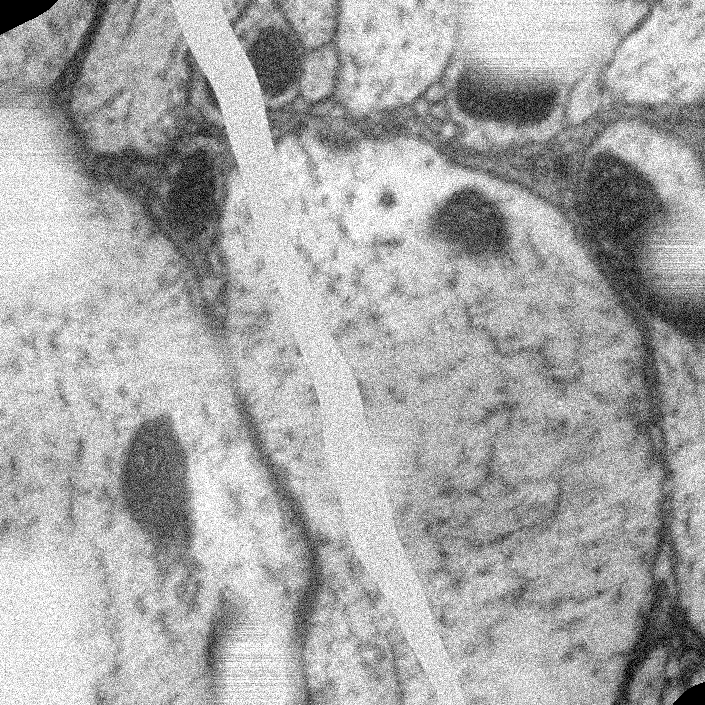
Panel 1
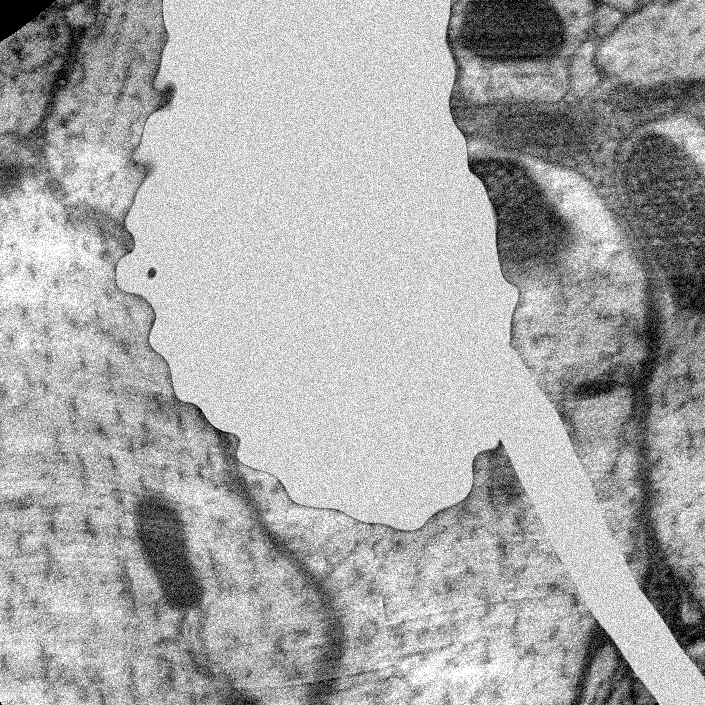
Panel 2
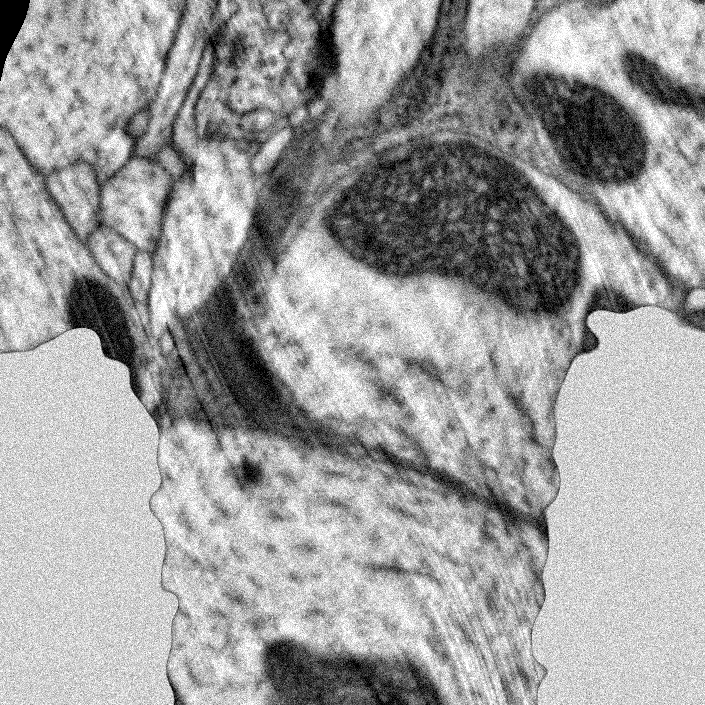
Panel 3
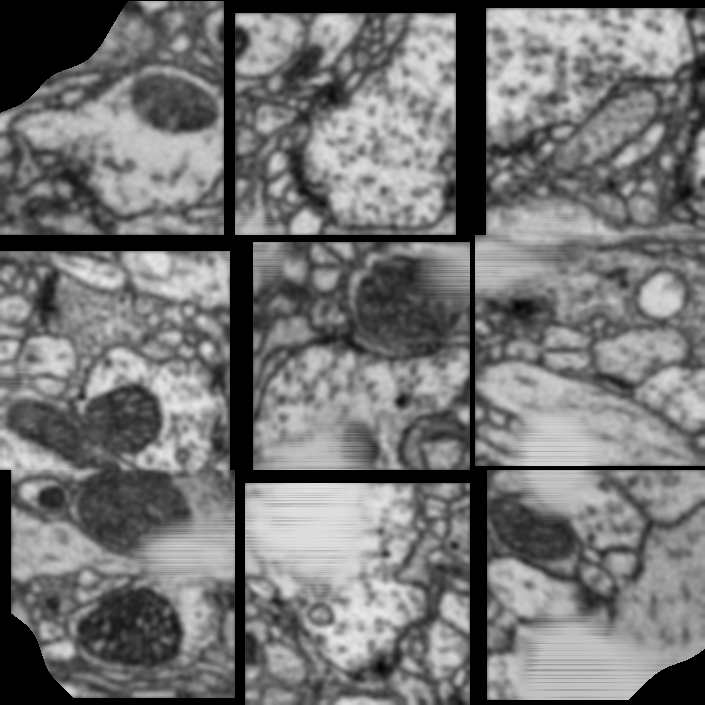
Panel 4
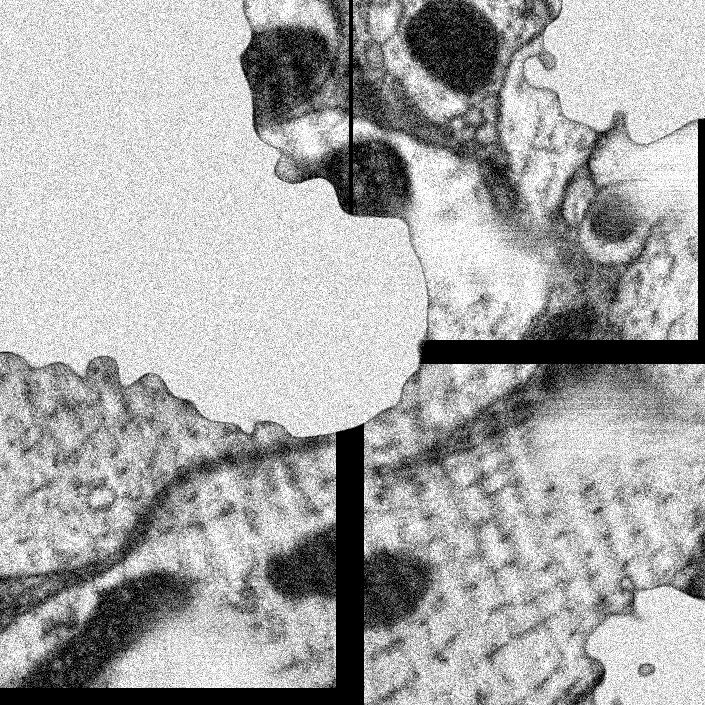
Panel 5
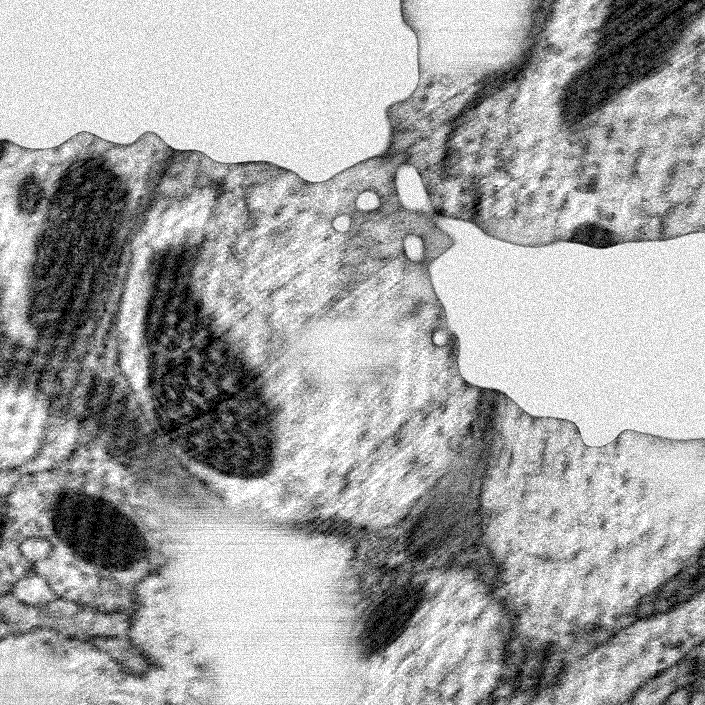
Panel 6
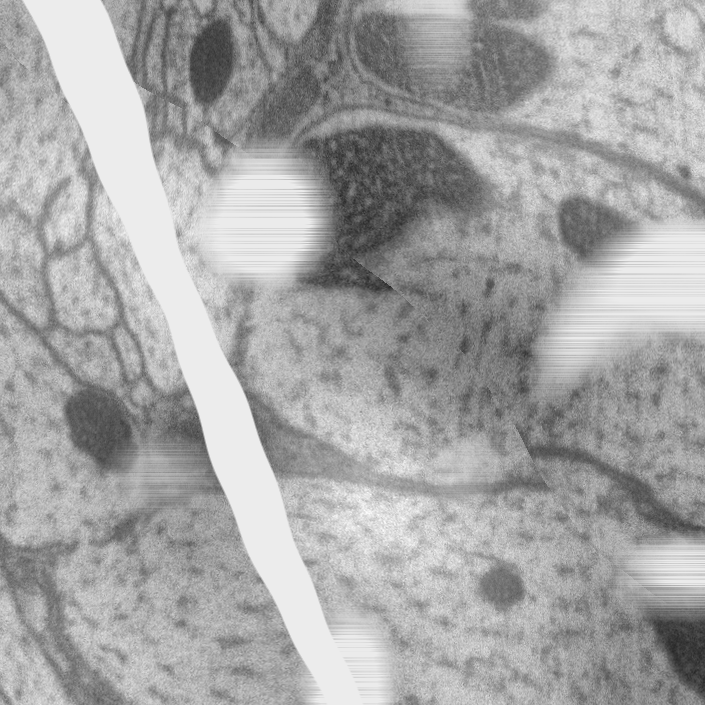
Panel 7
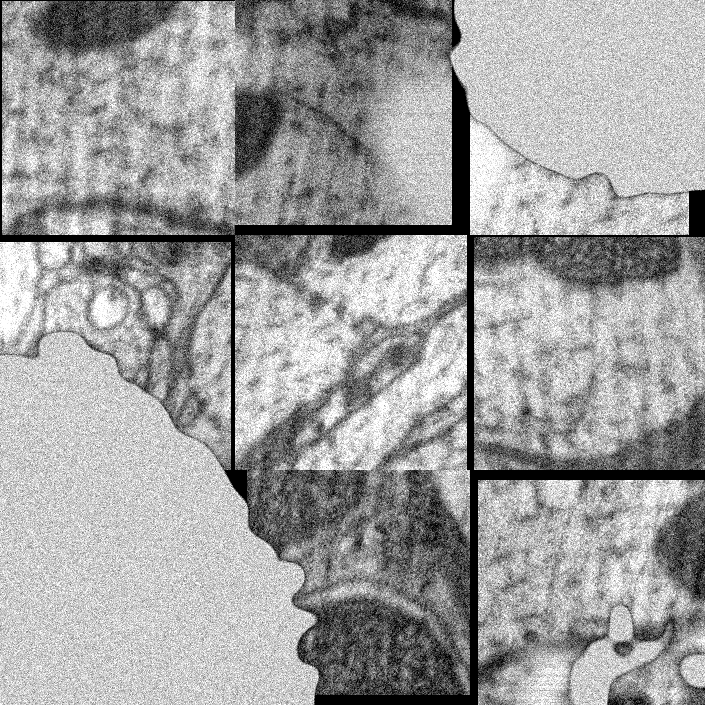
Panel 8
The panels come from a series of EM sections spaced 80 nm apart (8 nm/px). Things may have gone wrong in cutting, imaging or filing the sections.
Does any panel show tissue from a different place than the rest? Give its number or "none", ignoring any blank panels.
4

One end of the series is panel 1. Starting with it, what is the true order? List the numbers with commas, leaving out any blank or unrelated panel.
1, 5, 2, 6, 7, 8, 3

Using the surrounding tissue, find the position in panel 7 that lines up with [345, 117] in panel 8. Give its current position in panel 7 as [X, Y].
[603, 605]

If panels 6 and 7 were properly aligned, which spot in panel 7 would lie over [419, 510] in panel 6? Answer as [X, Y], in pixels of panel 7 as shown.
[195, 428]

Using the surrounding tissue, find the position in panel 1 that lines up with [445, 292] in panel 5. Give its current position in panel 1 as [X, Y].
[334, 245]

